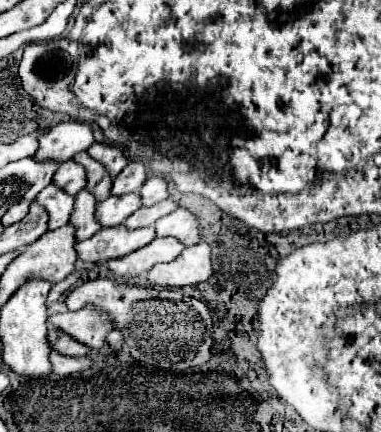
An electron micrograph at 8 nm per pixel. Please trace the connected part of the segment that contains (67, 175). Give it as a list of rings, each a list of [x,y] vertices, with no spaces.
[[[70,159],[64,165],[60,165],[54,181],[56,181],[56,185],[64,185],[64,189],[68,189],[68,193],[76,195],[78,191],[82,191],[86,187],[86,169]]]

